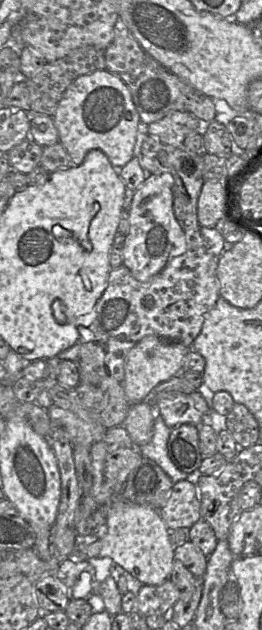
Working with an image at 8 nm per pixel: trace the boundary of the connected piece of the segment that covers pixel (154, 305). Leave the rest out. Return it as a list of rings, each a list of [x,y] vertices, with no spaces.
[[[200,225],[195,229],[184,230],[184,233],[185,253],[173,258],[160,273],[148,281],[136,280],[123,265],[110,271],[107,288],[96,305],[94,320],[89,327],[92,337],[89,341],[80,339],[80,357],[77,365],[81,383],[98,385],[105,379],[114,379],[123,383],[124,364],[128,352],[146,336],[156,336],[192,347],[201,331],[204,319],[220,297],[217,267],[227,244],[216,227]]]

